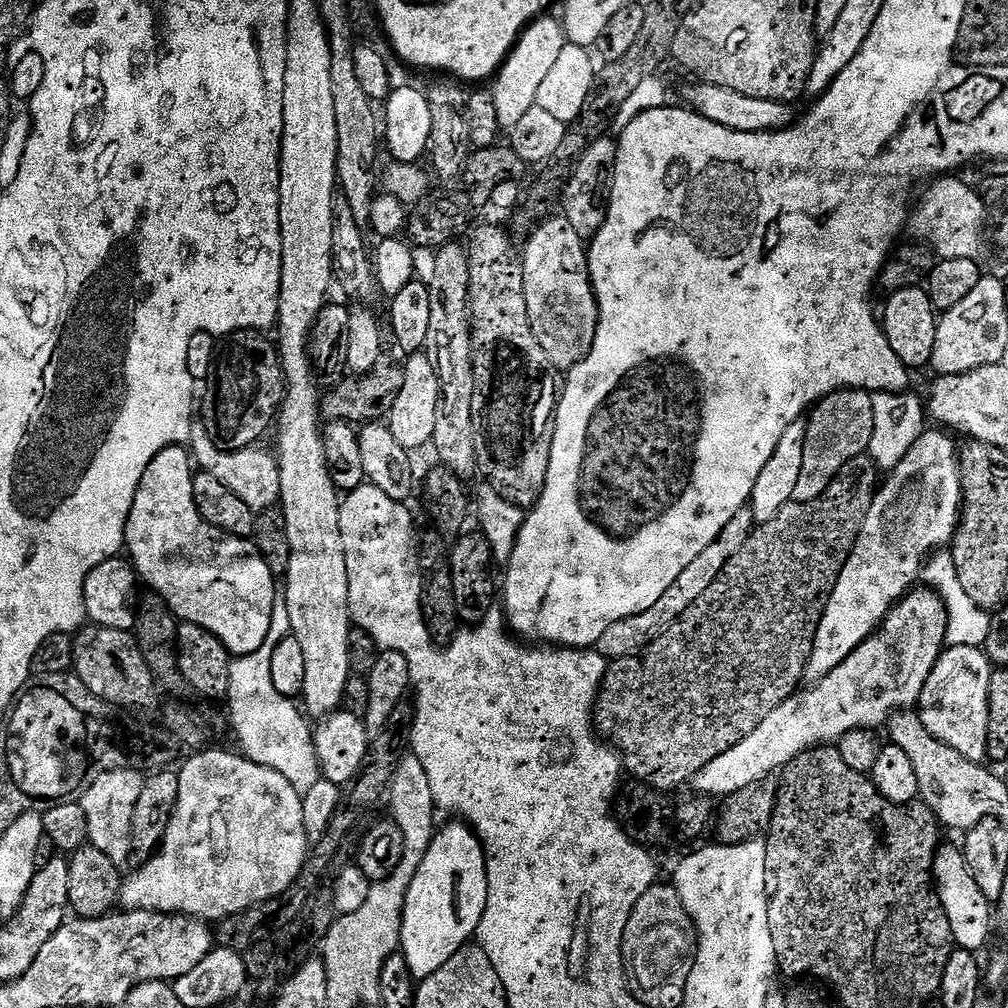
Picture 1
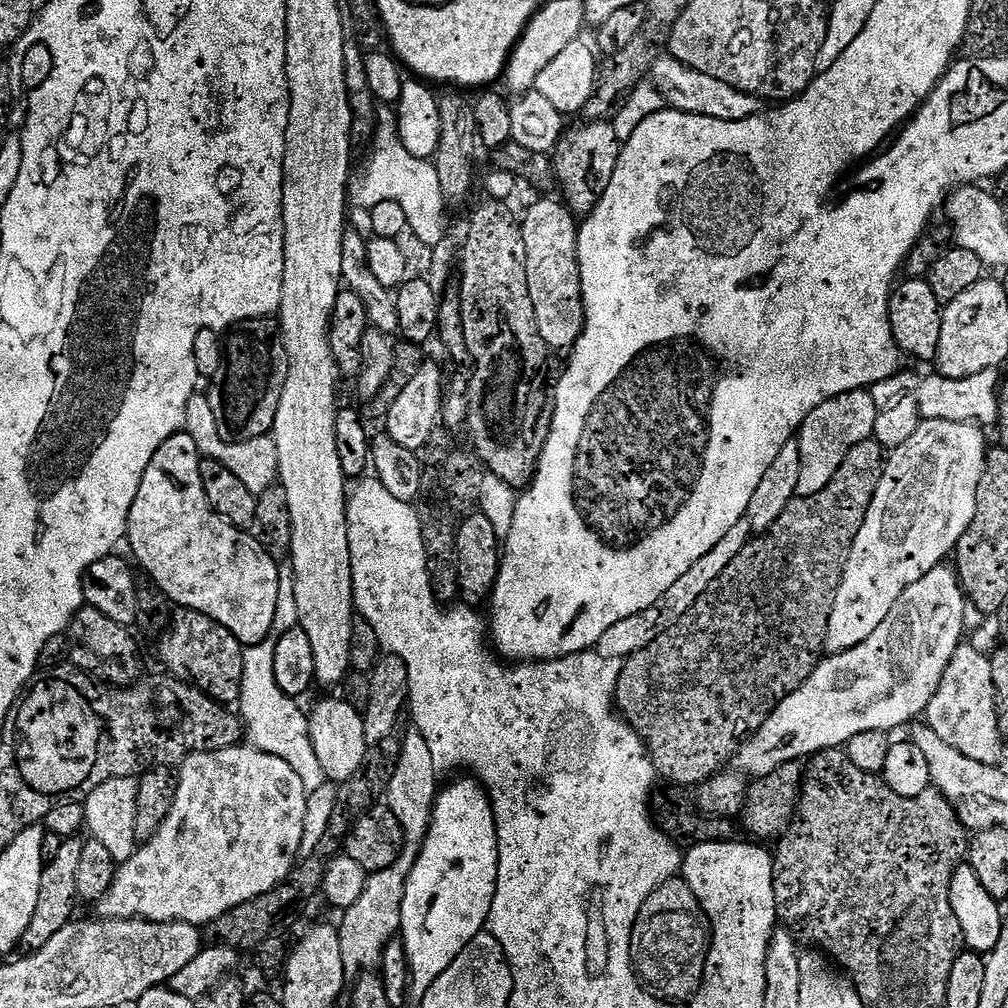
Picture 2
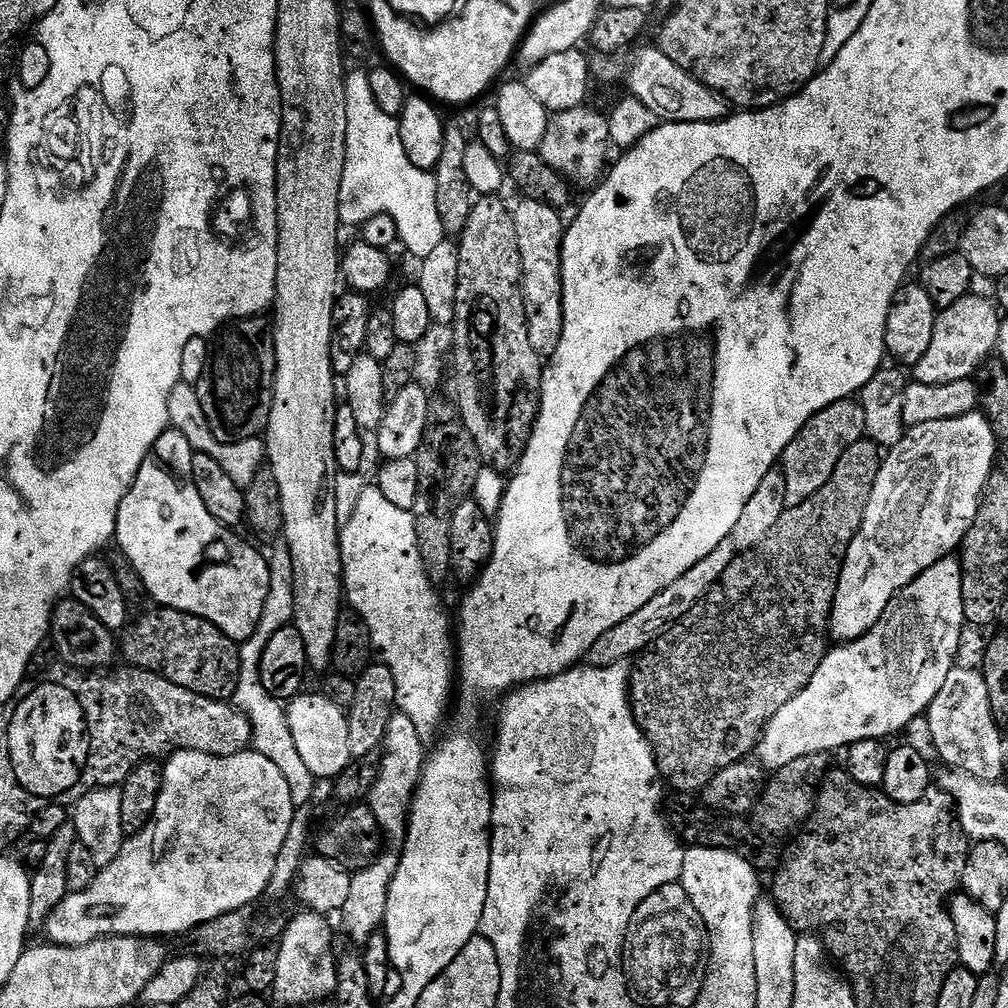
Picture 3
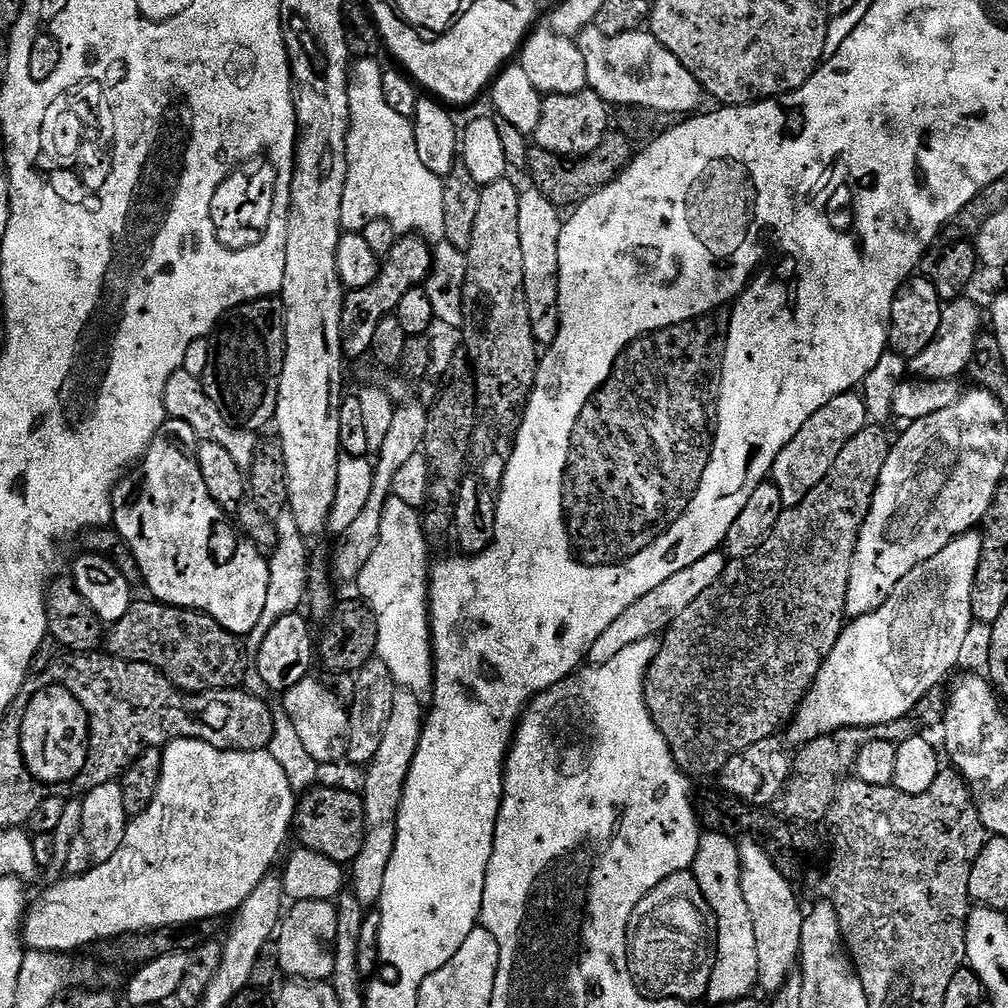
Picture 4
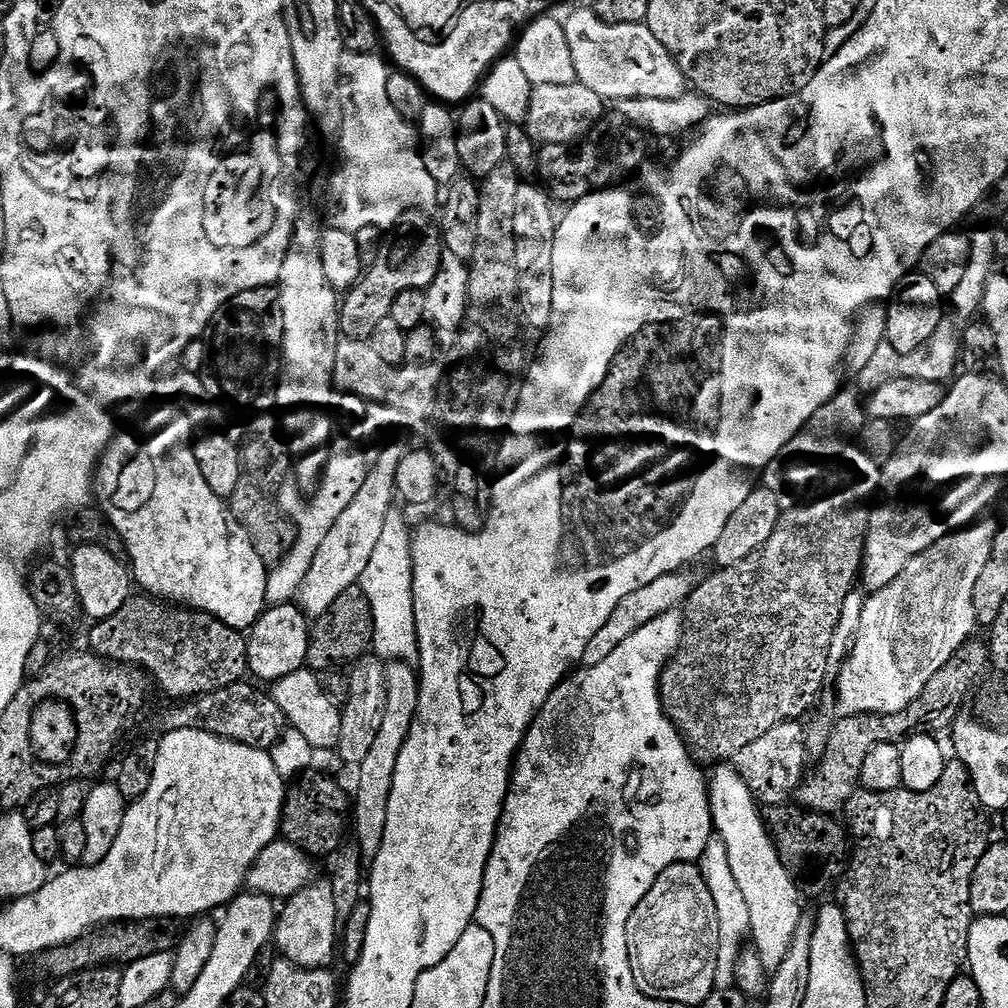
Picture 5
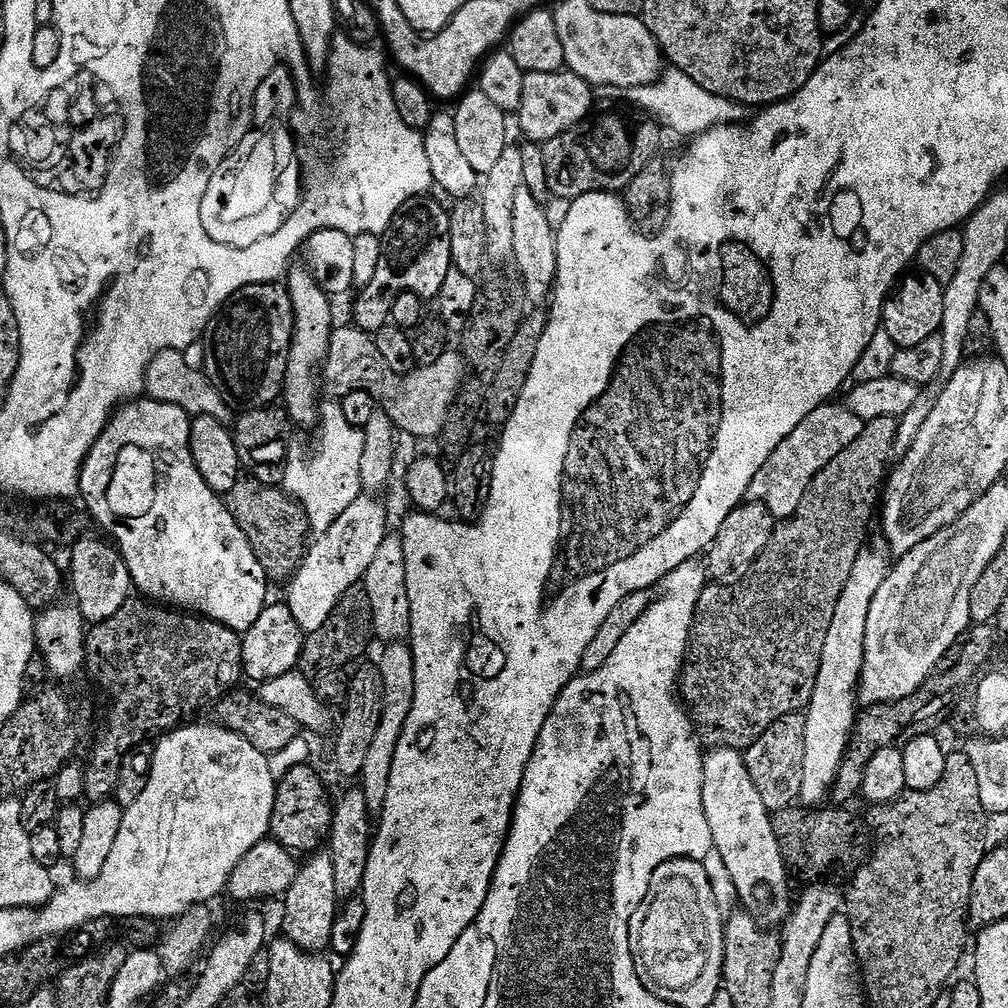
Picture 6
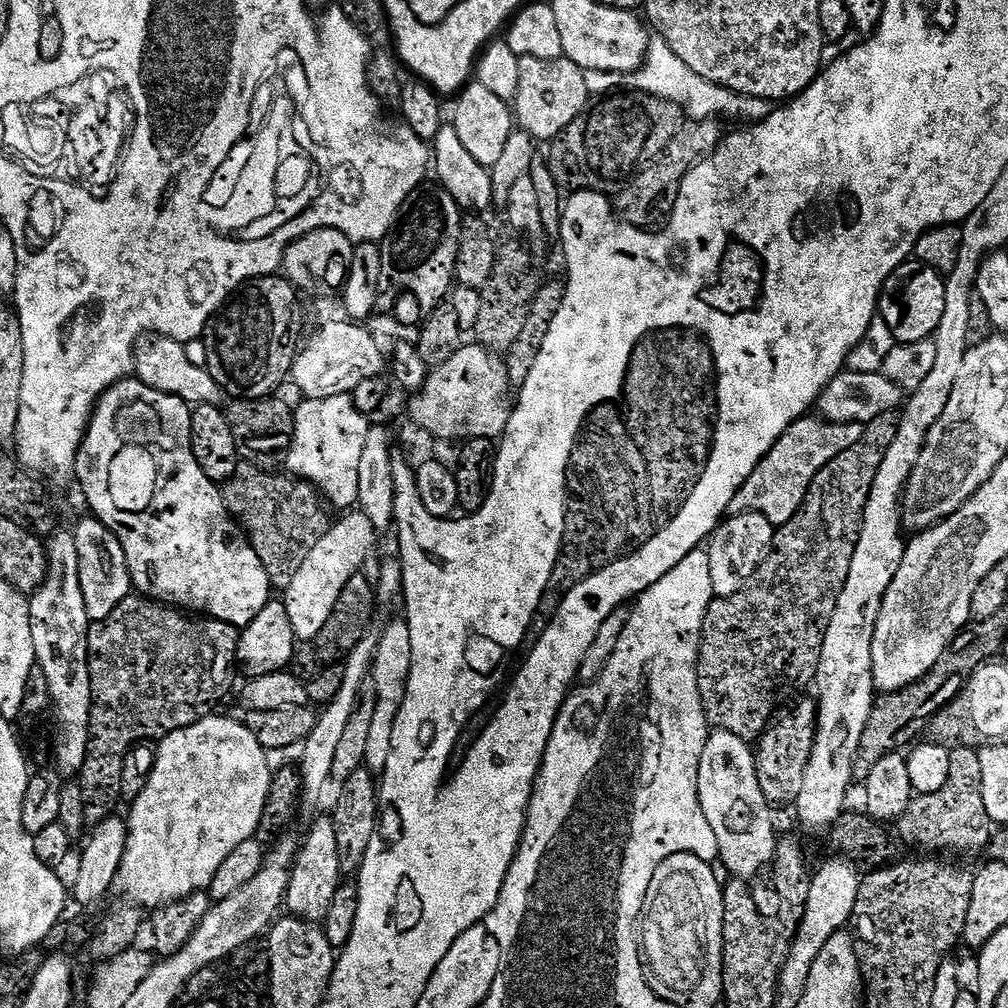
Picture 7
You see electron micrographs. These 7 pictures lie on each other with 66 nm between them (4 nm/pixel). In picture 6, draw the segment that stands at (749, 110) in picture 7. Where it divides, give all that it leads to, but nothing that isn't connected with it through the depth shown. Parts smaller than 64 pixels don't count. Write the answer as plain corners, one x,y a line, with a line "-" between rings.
675,70
669,71
655,84
623,91
622,97
628,103
625,105
639,110
645,116
651,116
667,131
669,128
670,131
677,132
680,136
689,136
689,138
703,136
711,128
718,128
722,124
745,123
750,116
749,109
745,105
735,104
730,98
722,98
718,94
710,94
710,90
698,86
694,78

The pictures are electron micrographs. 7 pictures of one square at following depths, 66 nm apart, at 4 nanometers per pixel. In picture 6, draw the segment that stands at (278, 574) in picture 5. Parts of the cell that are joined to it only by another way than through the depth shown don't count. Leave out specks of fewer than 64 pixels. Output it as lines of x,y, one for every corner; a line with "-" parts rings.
336,402
321,405
319,420
321,424
319,444
314,456
306,466
296,470
290,466
282,474
284,491
303,506
309,529
318,538
326,534
347,507
352,506
365,491
360,474
360,463
365,448
363,429
349,424
341,405

